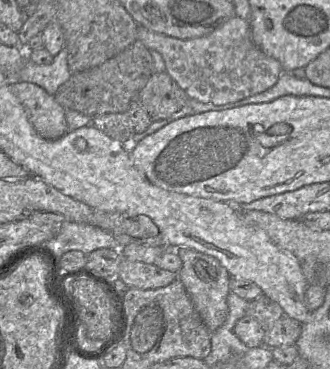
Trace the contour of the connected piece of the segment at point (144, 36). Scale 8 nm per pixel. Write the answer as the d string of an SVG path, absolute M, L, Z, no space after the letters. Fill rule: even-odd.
M234 16L225 21L211 33L193 39L178 39L156 33L143 26L137 26L137 40L149 50L159 52L166 65L166 72L183 89L190 99L214 105L236 102L249 96L264 92L278 81L282 66L279 61L265 54L251 38L249 21Z

